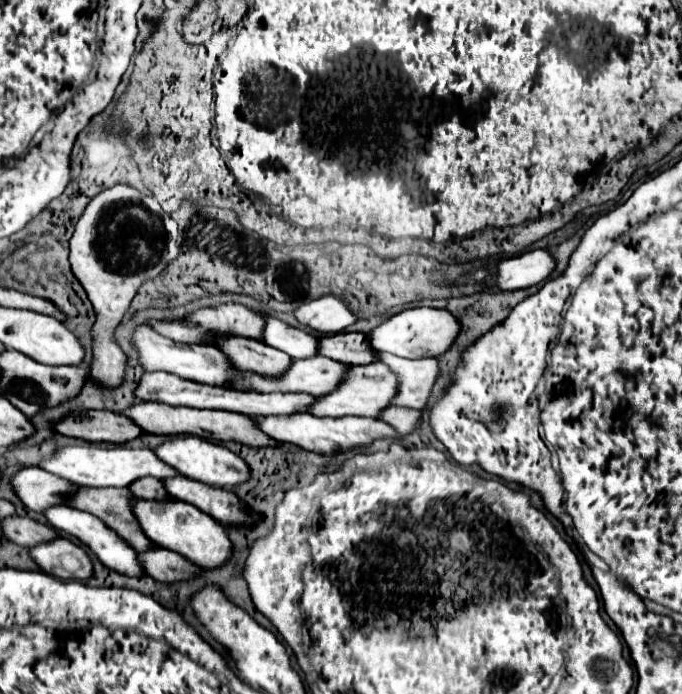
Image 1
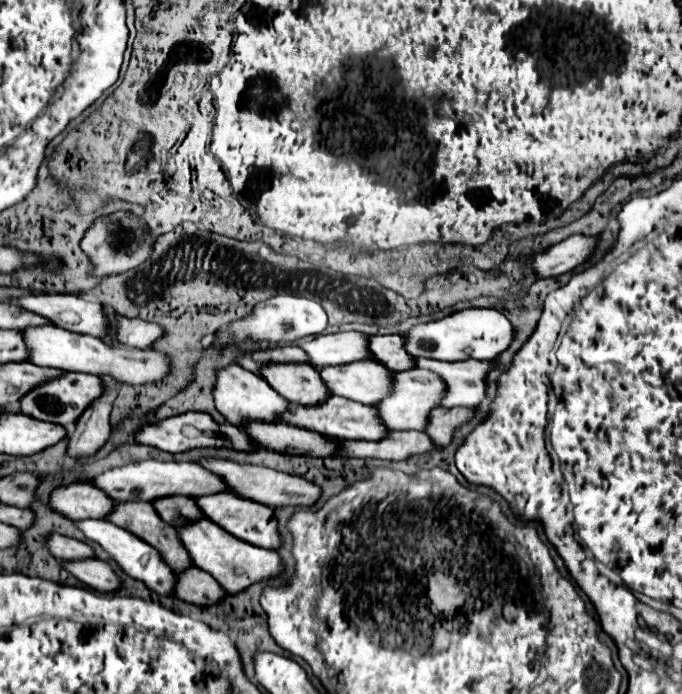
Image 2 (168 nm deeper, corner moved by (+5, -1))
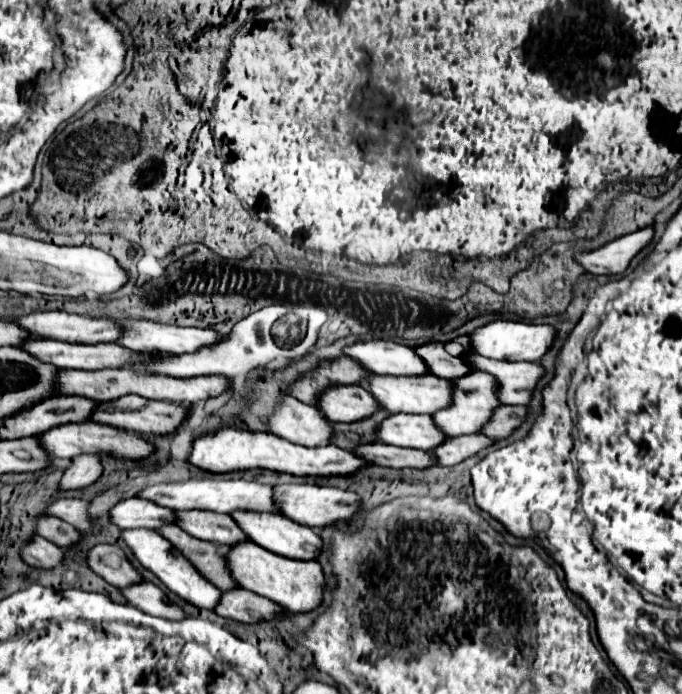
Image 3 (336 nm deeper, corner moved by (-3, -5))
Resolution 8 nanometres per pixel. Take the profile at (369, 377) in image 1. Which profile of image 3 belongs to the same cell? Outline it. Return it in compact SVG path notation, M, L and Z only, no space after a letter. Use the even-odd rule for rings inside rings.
M472 372L470 376L462 376L462 380L454 380L456 392L450 408L444 408L442 412L434 414L434 420L450 432L450 436L462 436L462 434L478 434L492 418L494 410L502 404L498 400L498 380L494 376L488 376L486 372Z

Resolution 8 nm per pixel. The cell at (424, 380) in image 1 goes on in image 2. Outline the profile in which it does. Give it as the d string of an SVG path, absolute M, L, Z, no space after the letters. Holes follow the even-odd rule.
M414 358L416 368L426 368L436 372L444 384L446 392L440 400L440 406L474 406L484 396L484 376L490 370L490 362L480 360L464 360L464 362L442 362L432 358Z

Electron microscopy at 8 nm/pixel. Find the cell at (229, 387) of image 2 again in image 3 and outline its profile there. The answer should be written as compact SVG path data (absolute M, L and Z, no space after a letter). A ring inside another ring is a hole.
M292 396L282 398L268 428L272 434L306 448L330 444L336 434L332 422L316 406L302 404Z

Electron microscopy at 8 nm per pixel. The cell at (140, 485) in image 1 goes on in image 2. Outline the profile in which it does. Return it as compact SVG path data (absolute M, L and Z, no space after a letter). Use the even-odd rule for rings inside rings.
M164 496L164 498L156 498L152 502L152 506L158 512L158 516L166 524L170 524L174 528L182 526L188 520L202 518L202 512L196 508L194 500L188 498L188 496Z

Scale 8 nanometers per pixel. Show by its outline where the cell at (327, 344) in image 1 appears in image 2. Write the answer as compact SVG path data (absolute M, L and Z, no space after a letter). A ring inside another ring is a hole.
M368 336L368 352L374 362L384 364L388 370L398 372L412 368L410 356L406 356L406 350L402 348L400 336Z

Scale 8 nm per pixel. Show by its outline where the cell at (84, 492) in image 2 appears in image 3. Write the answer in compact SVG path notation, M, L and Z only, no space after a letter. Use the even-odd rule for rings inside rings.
M128 498L112 508L112 522L124 528L150 528L158 530L166 524L176 522L176 512L158 506L144 498Z

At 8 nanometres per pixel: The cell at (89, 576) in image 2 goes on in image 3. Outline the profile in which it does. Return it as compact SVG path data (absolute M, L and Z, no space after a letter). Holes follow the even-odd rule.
M142 582L138 586L130 586L130 588L122 590L122 594L126 596L126 600L132 606L144 610L146 614L162 616L162 618L168 618L168 620L184 620L184 618L188 618L188 614L180 606L172 604L168 600L168 596L164 594L164 590L160 590L154 584Z

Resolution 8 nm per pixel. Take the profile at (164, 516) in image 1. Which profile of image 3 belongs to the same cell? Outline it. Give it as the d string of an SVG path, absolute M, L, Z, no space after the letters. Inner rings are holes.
M244 542L236 544L234 550L226 554L228 568L234 576L234 580L240 584L240 588L246 588L250 592L256 592L260 596L266 596L274 600L276 604L282 604L286 610L294 614L306 614L316 610L322 604L324 598L324 572L318 562L302 562L302 560L290 560L284 556L278 556L274 552L268 552L266 548L254 544L254 542Z

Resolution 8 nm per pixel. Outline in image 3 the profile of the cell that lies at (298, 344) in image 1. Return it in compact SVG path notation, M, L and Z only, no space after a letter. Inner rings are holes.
M384 340L360 342L346 348L344 354L350 358L356 358L374 374L422 376L430 372L426 362L416 354L414 348L394 344L394 342L384 342Z

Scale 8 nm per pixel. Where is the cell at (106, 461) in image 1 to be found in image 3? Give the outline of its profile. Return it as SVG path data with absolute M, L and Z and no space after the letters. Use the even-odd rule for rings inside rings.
M200 478L200 480L186 480L186 482L168 482L156 484L140 492L140 498L148 498L160 506L174 508L174 510L208 510L220 514L232 514L238 510L246 512L270 512L282 514L278 510L278 502L274 498L274 488L264 486L250 480L222 480L222 478Z

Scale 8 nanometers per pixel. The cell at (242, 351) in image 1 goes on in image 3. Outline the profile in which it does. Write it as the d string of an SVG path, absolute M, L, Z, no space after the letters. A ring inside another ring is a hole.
M334 386L320 396L318 408L332 422L358 422L370 418L382 406L360 386Z

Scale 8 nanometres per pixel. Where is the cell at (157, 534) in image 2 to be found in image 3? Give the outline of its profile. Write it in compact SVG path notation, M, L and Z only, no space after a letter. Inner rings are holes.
M168 524L166 528L158 530L166 540L170 540L174 546L178 546L178 550L222 592L234 590L238 588L238 584L234 582L230 570L226 568L226 556L224 552L220 552L220 548L212 542L206 540L198 540L194 536L190 536L188 532L182 532L182 528L178 528L176 524Z

